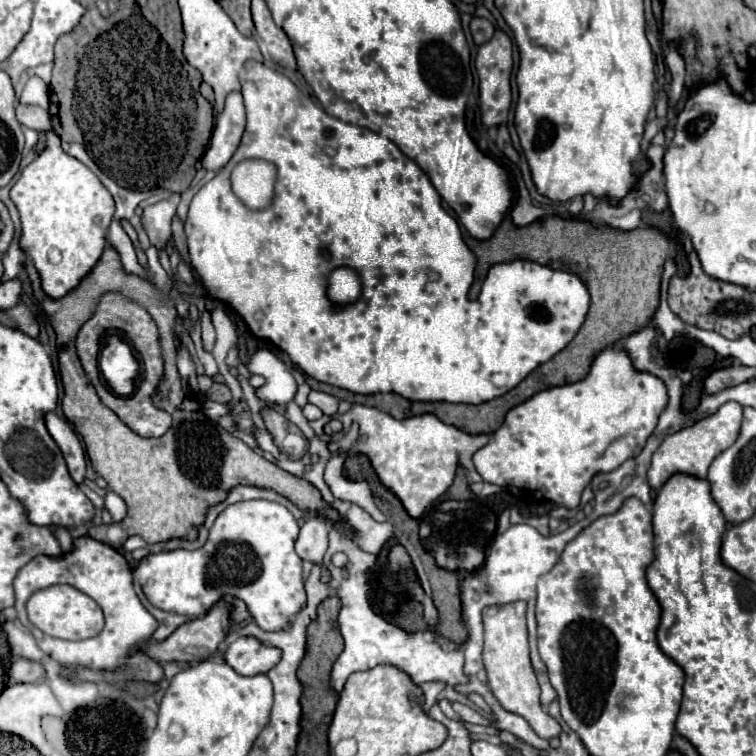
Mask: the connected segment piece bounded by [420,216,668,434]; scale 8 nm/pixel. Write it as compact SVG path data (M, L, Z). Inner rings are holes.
M546 216L528 226L528 234L524 234L524 242L528 242L528 248L530 248L526 252L528 261L554 270L570 270L584 280L592 298L586 322L578 330L576 338L562 352L558 352L546 364L538 366L526 380L522 380L508 394L480 406L420 402L420 414L436 414L444 424L456 426L466 434L492 434L504 422L504 416L510 408L526 402L532 394L540 390L580 382L588 374L594 362L594 356L598 352L620 342L628 334L642 330L652 320L658 308L660 276L662 276L662 266L668 254L668 238L660 234L656 228L640 226L630 232L620 232L614 228L592 226L590 222L584 222L578 218L562 220L558 216ZM532 248L552 248L552 250L544 252L542 256L538 250L532 252Z

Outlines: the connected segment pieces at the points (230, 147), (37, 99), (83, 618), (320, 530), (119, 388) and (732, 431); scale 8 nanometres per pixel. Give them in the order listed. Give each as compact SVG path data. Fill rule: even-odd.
M232 92L226 98L222 114L216 118L216 126L210 138L210 144L202 156L202 166L206 170L218 172L236 152L242 132L246 126L246 110L240 92Z
M32 76L20 96L20 102L22 104L36 104L36 106L42 106L42 108L48 108L50 100L48 100L48 90L46 90L46 82Z
M66 584L50 586L42 592L32 594L32 598L28 600L28 618L42 632L56 636L56 638L64 638L64 640L92 638L92 636L98 636L100 630L104 628L104 616L102 616L100 606L90 596Z
M312 516L306 520L296 540L296 552L302 560L322 566L322 558L328 548L328 528L330 526L322 516Z
M108 334L106 344L100 350L98 366L114 394L124 398L134 394L136 380L140 376L140 362L128 340L118 334Z
M726 402L714 416L702 418L694 426L666 436L662 440L660 448L654 452L652 464L648 468L650 488L660 490L664 486L664 482L674 474L688 474L694 478L706 478L712 460L736 442L740 426L742 426L742 406L738 402Z

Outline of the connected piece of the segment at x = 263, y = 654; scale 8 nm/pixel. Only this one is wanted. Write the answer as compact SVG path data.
M240 636L228 646L224 660L238 674L256 676L256 674L266 674L272 666L276 666L276 662L280 662L280 650L266 646L256 638Z

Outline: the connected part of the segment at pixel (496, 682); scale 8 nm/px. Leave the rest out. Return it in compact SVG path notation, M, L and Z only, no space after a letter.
M512 602L504 606L490 606L482 610L484 620L484 666L488 674L488 688L508 712L520 714L540 738L560 736L560 724L542 710L540 686L530 664L528 634L526 634L526 602Z

